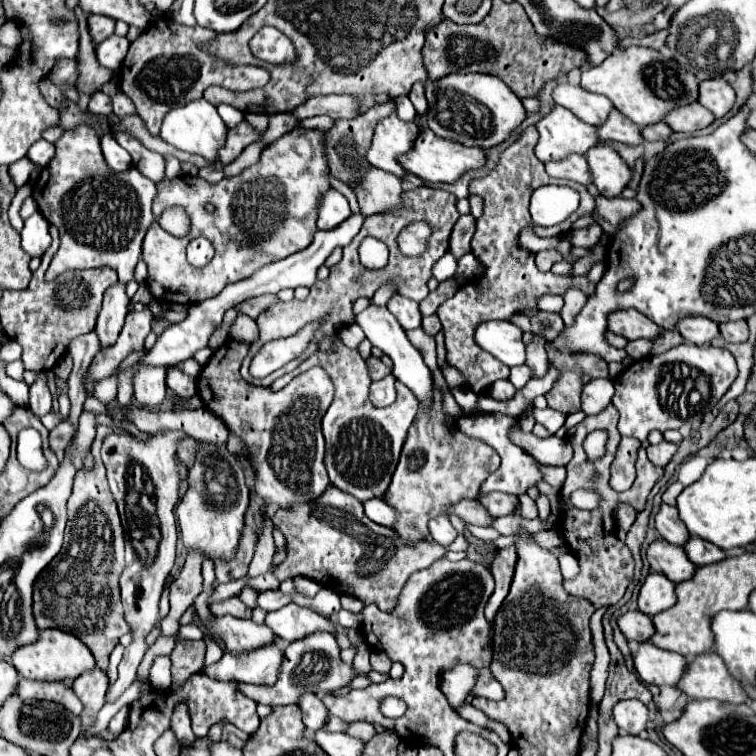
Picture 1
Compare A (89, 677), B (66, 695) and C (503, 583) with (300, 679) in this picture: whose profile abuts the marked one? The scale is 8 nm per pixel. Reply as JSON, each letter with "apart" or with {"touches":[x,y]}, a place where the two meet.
{"A":"apart","B":"apart","C":"apart"}

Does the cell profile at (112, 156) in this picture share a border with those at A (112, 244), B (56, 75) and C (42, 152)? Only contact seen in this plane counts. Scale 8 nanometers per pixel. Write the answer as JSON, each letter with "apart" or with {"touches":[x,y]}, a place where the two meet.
{"A":{"touches":[107,162]},"B":"apart","C":"apart"}

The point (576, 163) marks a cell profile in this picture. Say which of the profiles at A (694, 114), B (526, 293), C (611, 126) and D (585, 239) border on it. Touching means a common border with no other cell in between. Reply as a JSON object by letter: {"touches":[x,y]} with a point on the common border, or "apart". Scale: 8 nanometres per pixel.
{"A":"apart","B":{"touches":[562,178]},"C":"apart","D":"apart"}

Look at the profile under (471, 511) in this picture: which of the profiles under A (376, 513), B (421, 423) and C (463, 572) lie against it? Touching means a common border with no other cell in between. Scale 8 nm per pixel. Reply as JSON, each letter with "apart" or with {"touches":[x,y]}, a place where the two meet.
{"A":"apart","B":{"touches":[459,501]},"C":"apart"}

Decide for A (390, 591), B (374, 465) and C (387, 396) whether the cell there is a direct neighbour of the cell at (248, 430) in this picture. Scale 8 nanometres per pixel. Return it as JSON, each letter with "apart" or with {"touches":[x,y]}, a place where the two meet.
{"A":{"touches":[304,502]},"B":{"touches":[323,414]},"C":"apart"}

